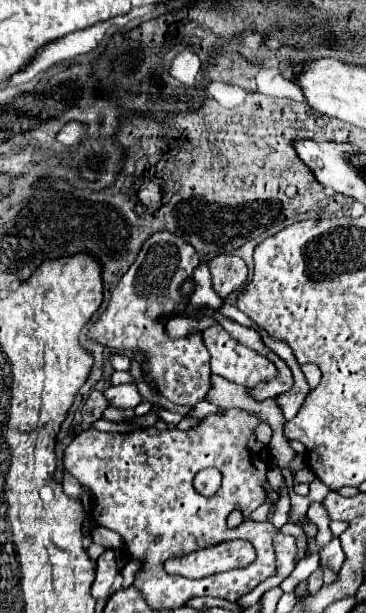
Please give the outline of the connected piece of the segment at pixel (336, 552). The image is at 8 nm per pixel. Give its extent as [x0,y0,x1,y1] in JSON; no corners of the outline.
[317,537,345,571]

